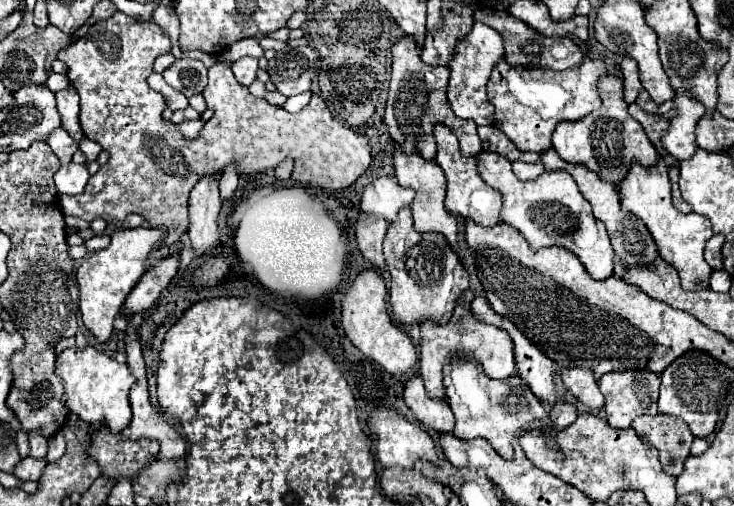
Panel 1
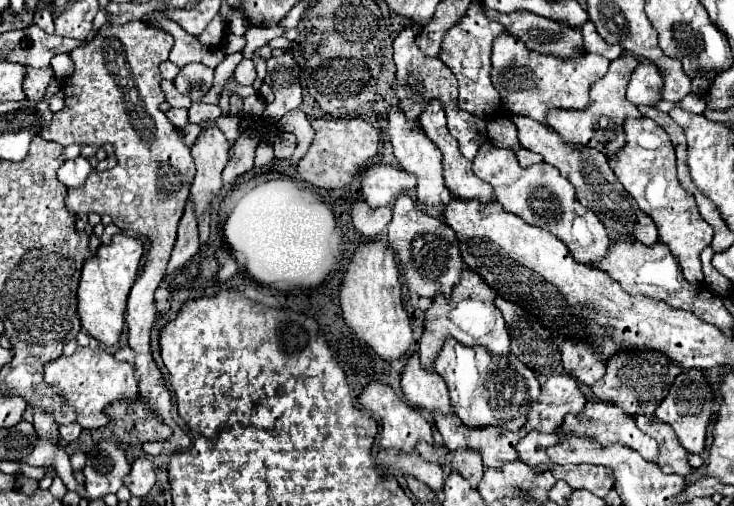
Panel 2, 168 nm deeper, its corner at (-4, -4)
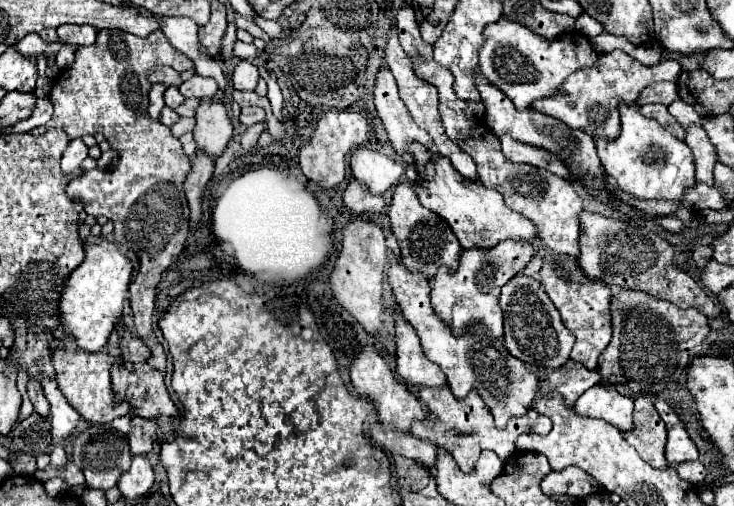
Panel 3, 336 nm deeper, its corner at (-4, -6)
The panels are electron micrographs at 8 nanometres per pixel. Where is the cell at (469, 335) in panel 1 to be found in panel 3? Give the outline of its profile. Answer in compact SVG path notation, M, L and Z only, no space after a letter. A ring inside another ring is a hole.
M499 243L493 251L463 251L459 259L459 269L455 273L437 271L431 289L431 305L437 317L449 325L453 335L467 333L473 325L483 325L491 331L495 339L503 337L503 313L499 307L499 291L501 287L519 273L533 257L533 249L525 247L525 243Z

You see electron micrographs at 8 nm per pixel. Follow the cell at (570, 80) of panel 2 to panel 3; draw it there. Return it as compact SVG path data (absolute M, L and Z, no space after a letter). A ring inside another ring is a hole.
M505 17L485 27L485 43L479 51L479 67L483 77L501 89L519 111L529 109L537 99L557 95L571 73L585 67L595 67L597 59L599 55L593 51L589 39L577 31L567 31L555 41L545 41L535 37L527 27Z

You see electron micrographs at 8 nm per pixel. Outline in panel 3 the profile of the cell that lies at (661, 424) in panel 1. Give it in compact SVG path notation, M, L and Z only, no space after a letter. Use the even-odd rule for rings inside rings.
M637 397L635 411L633 411L635 429L625 439L629 445L637 449L643 461L647 461L655 469L667 469L669 463L665 459L665 445L667 445L667 429L661 417L653 407L653 399Z

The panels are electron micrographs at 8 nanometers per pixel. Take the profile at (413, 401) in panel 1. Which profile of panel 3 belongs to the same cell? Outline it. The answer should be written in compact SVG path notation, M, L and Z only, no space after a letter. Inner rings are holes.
M395 313L395 329L397 329L397 373L399 377L415 389L421 387L443 387L447 379L443 371L425 357L419 337L415 329L403 319L403 315Z

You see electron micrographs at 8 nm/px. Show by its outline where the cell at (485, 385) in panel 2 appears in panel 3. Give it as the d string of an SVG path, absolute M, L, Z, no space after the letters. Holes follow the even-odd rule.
M403 263L389 265L389 283L393 287L393 293L397 297L397 303L401 307L403 317L413 325L417 331L425 355L441 367L441 371L447 377L447 383L451 387L451 393L457 397L457 401L465 399L467 393L477 391L485 405L489 407L497 429L505 429L507 423L515 417L523 417L529 411L529 403L533 403L537 393L537 375L527 369L525 363L515 359L503 345L503 339L489 339L487 331L481 331L481 327L473 327L469 335L455 337L445 323L437 319L433 313L433 307L429 303L429 281L425 281L423 275L413 275L405 269Z

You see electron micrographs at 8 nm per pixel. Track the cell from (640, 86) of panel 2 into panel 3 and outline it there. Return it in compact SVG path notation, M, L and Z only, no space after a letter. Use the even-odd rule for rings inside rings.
M655 83L649 85L641 91L641 95L637 97L637 105L645 105L645 103L661 103L661 105L671 105L675 101L677 95L677 83Z

